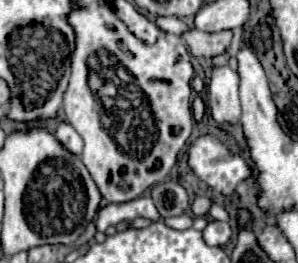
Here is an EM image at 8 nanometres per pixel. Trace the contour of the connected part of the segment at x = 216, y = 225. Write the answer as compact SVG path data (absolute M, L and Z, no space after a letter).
M210 220L204 228L204 242L208 246L224 246L230 240L230 226L228 222Z

